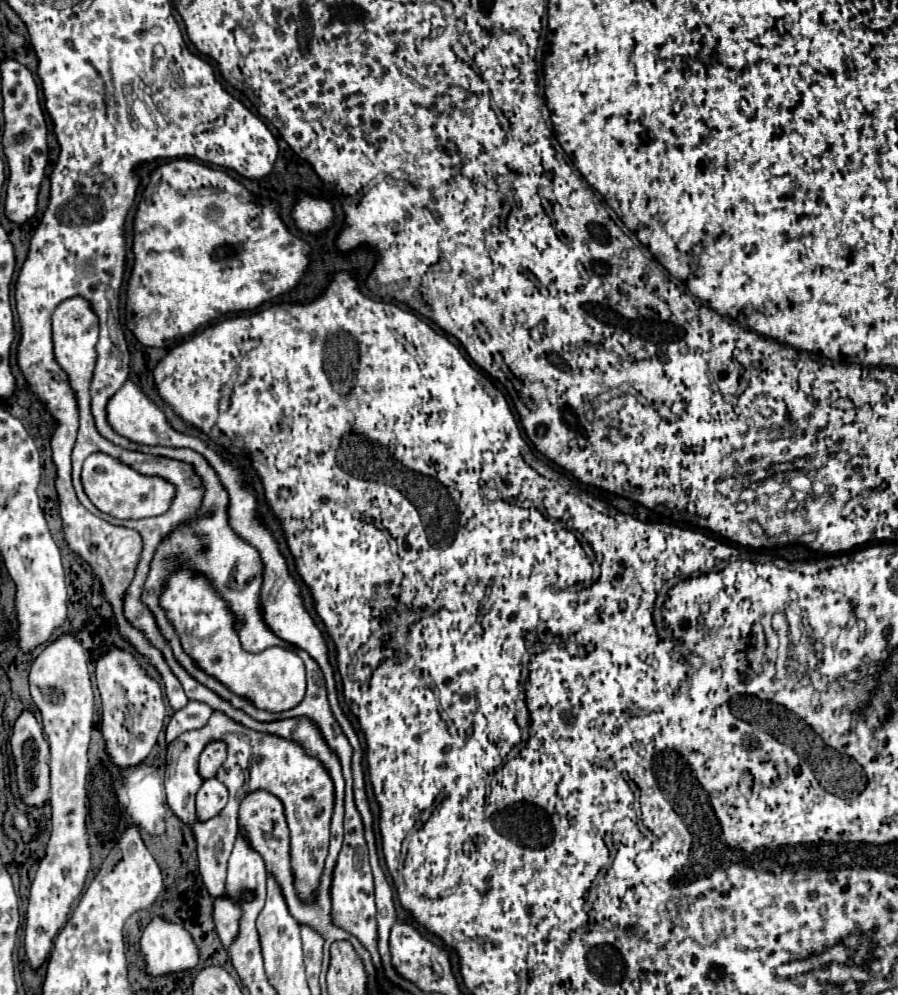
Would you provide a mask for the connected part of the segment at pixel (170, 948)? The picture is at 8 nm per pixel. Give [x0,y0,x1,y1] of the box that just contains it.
[141,918,199,976]

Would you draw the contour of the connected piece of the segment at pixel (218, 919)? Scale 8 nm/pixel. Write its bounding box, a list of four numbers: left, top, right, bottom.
[215,898,241,948]

